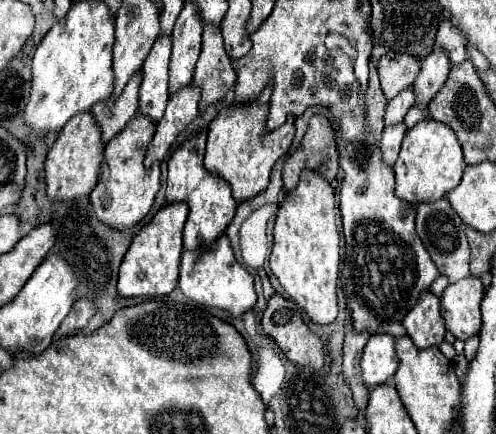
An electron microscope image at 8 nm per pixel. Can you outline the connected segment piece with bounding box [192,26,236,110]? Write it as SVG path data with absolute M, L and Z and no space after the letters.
M220 26L204 28L202 36L202 52L194 72L194 84L202 88L200 110L214 104L232 88L236 80L236 72L232 60L226 56L224 38L220 36Z

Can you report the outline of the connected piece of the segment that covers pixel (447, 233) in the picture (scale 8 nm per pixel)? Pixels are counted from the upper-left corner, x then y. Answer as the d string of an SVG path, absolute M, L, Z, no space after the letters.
M448 198L418 204L418 208L416 208L416 230L418 230L418 236L420 236L422 244L430 252L434 264L438 266L438 270L444 276L448 276L450 282L456 282L460 278L470 276L470 272L468 272L470 248L468 248L466 232L464 232L466 226L462 224L460 216L456 216L456 212L452 212L452 206L448 204Z

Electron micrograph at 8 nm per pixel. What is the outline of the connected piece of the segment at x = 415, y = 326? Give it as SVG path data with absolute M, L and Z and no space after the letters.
M422 292L416 306L402 320L408 336L418 348L430 348L444 342L444 320L440 316L440 300L432 292Z

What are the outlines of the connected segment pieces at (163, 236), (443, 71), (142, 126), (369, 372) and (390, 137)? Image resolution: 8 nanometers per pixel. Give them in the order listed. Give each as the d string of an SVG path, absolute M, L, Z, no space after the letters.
M184 202L162 206L148 224L144 224L132 238L132 244L120 266L118 292L120 296L166 296L178 284L178 266L182 254L182 228L188 216Z
M434 48L422 60L422 68L420 68L416 82L414 82L418 106L430 104L430 100L436 96L436 92L442 88L444 80L448 78L448 68L450 68L450 58L444 48Z
M136 114L130 124L118 132L108 144L106 144L106 156L102 164L102 172L98 178L96 188L90 192L90 200L94 206L96 216L114 228L134 228L152 208L154 196L160 188L160 164L152 164L152 168L144 168L144 156L148 142L152 140L156 124L148 120L148 116Z
M372 334L362 356L362 378L368 388L390 382L398 368L396 356L396 338L390 334Z
M400 122L400 124L394 124L392 128L384 128L384 134L382 134L382 140L380 140L380 146L382 146L382 156L384 160L392 166L398 158L398 152L400 152L400 142L404 138L404 132L406 132L406 124Z

